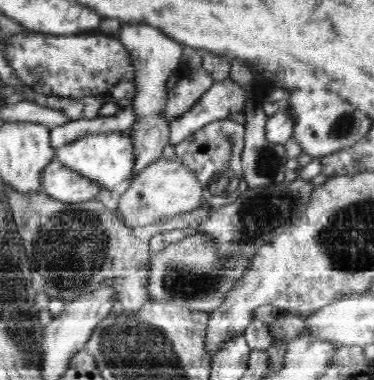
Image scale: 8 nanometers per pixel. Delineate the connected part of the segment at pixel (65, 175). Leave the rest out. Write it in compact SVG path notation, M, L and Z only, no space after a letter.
M55 155L39 171L38 181L40 191L67 202L94 199L101 188L62 164Z

